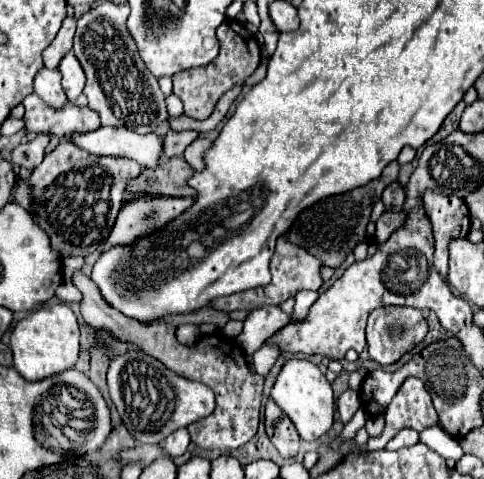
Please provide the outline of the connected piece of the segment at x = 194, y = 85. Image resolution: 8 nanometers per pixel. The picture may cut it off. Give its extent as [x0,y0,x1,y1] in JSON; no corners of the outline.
[174,20,260,120]

